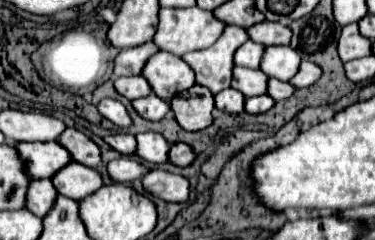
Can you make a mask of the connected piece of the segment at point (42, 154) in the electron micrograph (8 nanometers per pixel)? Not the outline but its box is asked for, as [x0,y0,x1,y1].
[16,143,70,179]

